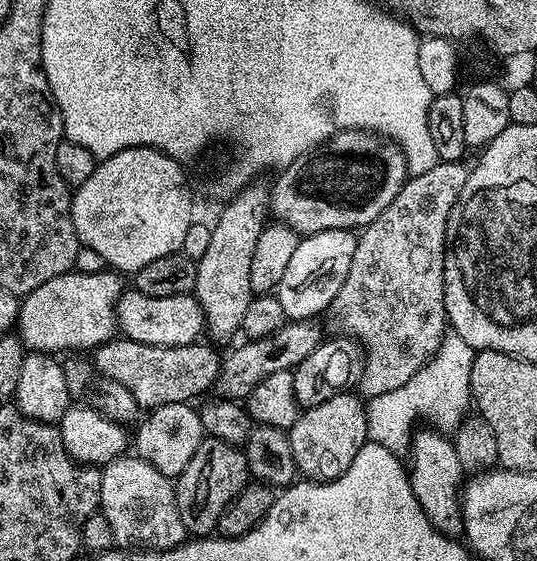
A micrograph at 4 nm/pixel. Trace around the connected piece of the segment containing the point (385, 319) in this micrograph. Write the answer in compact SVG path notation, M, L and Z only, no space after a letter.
M437 162L432 169L419 175L410 175L396 193L392 205L376 217L368 226L361 228L358 244L352 253L352 265L340 293L330 303L329 318L334 318L343 336L350 336L361 344L364 352L361 377L356 384L361 398L371 400L383 396L408 381L432 359L448 334L448 320L444 305L444 257L446 256L446 230L451 209L460 197L460 189L470 176L465 162Z

